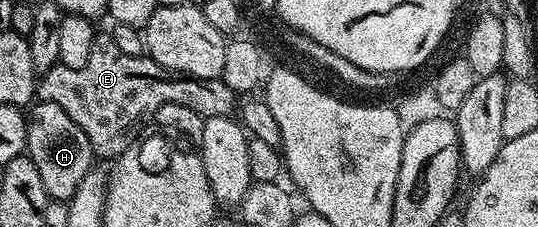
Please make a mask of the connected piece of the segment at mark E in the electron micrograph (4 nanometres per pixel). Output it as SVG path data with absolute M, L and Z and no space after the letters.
M110 34L96 35L93 54L89 54L89 62L85 62L81 70L58 63L38 77L38 99L57 102L57 106L85 130L85 138L89 138L96 157L118 157L128 143L131 127L141 123L146 116L148 119L163 104L189 106L189 110L197 110L204 118L232 115L237 96L227 89L223 79L198 80L159 70L155 80L143 80L139 84L139 63L140 57L124 54Z

